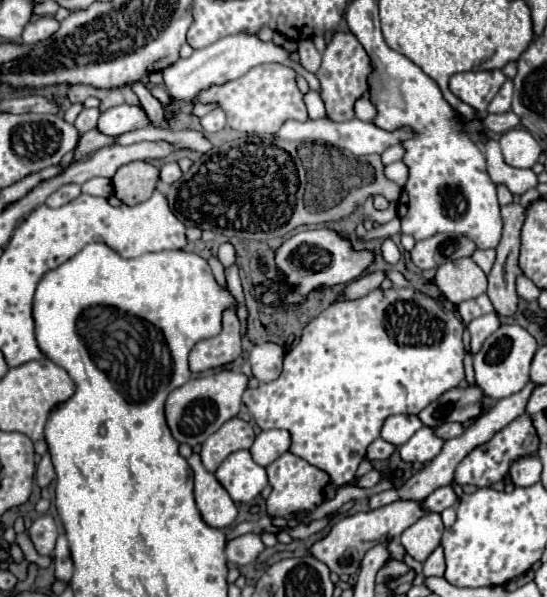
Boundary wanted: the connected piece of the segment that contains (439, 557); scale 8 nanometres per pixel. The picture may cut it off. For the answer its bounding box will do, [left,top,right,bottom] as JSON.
[423,545,445,577]

